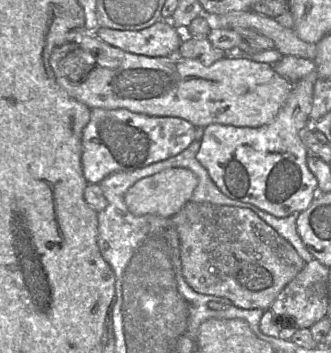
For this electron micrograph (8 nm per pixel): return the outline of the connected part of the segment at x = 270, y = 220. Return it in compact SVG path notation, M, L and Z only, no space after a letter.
M240 202L244 205L245 208L248 208L255 212L263 221L265 221L268 225L270 225L277 233L279 233L282 237L284 237L287 241L289 241L292 246L296 249L299 256L307 263L311 260L315 259L306 249L303 244L296 226L296 220L298 214L292 214L287 217L279 218L276 217L264 210L258 210L253 208L253 204Z

